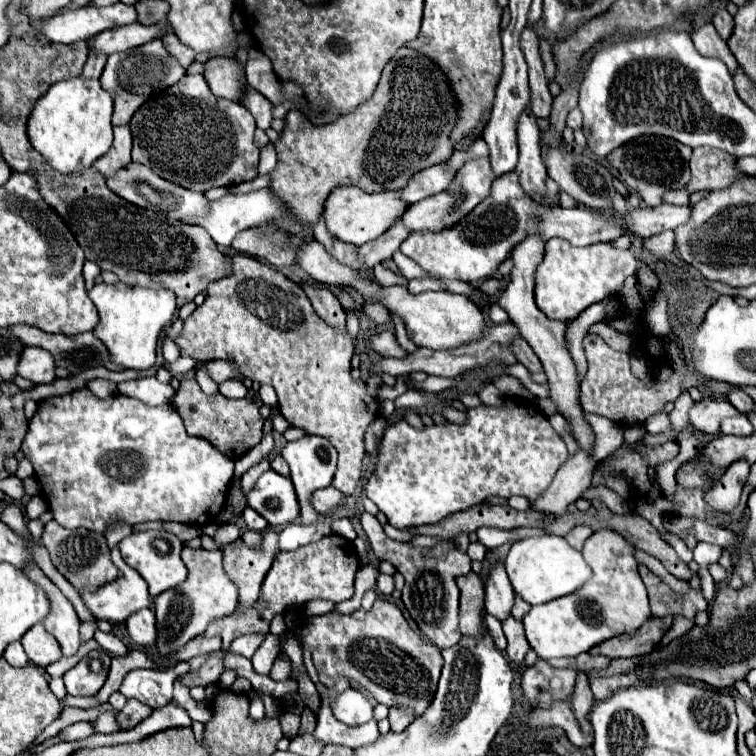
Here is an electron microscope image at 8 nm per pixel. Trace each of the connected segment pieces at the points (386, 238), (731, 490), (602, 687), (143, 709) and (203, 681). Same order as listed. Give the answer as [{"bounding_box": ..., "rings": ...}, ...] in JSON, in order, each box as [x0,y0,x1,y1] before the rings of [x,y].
[{"bounding_box":[358,220,410,270],"rings":[[[398,220],[388,232],[384,232],[384,236],[360,246],[358,258],[360,258],[362,270],[372,270],[376,264],[384,262],[386,258],[392,258],[392,254],[400,248],[400,244],[408,238],[408,234],[410,232]]]},{"bounding_box":[706,460,750,512],"rings":[[[736,460],[734,464],[730,464],[726,474],[720,478],[720,482],[706,494],[706,502],[720,512],[726,510],[730,512],[732,508],[736,508],[748,472],[750,472],[750,464],[746,460]]]},{"bounding_box":[590,674,640,700],"rings":[[[618,674],[618,676],[608,676],[608,678],[592,678],[590,680],[590,686],[592,686],[592,694],[596,700],[606,700],[610,698],[616,688],[626,688],[626,686],[632,686],[632,684],[638,684],[640,678],[638,676],[624,676],[624,674]]]},{"bounding_box":[118,698,152,730],"rings":[[[136,698],[126,700],[126,706],[118,712],[118,728],[120,730],[132,730],[136,724],[140,724],[144,718],[152,714],[152,708],[142,704]]]},{"bounding_box":[182,652,224,688],"rings":[[[214,652],[208,656],[204,666],[198,670],[198,676],[184,674],[182,682],[190,688],[192,686],[208,686],[208,684],[216,682],[222,672],[224,672],[224,652]]]}]

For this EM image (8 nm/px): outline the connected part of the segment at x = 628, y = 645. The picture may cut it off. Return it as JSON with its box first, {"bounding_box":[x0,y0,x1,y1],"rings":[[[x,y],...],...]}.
{"bounding_box":[590,616,672,658],"rings":[[[672,616],[650,618],[648,622],[644,622],[644,626],[640,626],[640,630],[632,634],[622,634],[618,638],[610,638],[594,646],[590,654],[604,654],[610,658],[634,658],[650,654],[670,626],[672,626]]]}

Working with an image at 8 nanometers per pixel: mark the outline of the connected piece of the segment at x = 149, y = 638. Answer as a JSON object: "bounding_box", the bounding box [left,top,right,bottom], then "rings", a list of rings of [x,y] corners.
{"bounding_box":[126,608,156,646],"rings":[[[150,608],[134,612],[126,620],[126,630],[128,630],[130,638],[138,646],[154,644],[154,640],[156,640],[156,618],[154,618],[154,612]]]}

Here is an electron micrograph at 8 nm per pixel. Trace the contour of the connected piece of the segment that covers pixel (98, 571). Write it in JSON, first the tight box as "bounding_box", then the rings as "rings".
{"bounding_box":[42,520,122,588],"rings":[[[50,520],[44,528],[42,534],[42,544],[48,548],[52,564],[58,568],[58,572],[76,588],[98,588],[106,582],[116,580],[122,572],[114,566],[114,562],[110,560],[110,546],[104,538],[104,534],[98,532],[90,532],[86,528],[76,528],[76,530],[68,530],[64,526],[60,526],[58,522]]]}

